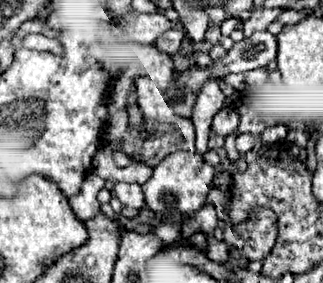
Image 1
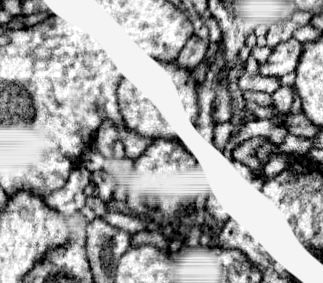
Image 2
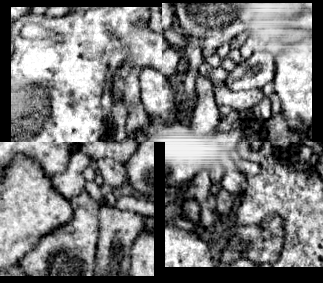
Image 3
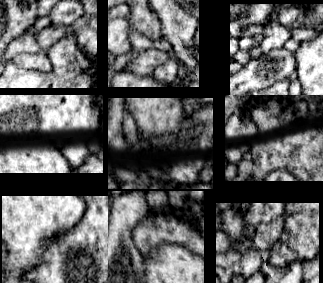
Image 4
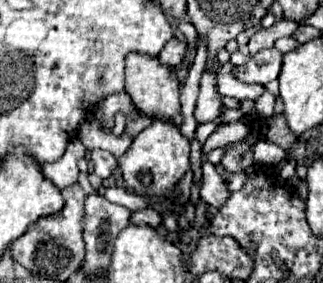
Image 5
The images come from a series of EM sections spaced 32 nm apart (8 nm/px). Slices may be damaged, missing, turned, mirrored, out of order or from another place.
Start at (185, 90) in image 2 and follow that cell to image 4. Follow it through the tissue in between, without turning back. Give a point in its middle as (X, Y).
(154, 110)

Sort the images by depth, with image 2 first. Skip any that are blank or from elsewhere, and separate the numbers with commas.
2, 5, 3, 1, 4

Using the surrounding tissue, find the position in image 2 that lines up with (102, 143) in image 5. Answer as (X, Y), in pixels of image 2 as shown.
(105, 166)

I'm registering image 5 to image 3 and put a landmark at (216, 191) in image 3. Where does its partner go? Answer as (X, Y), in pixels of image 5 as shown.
(196, 200)

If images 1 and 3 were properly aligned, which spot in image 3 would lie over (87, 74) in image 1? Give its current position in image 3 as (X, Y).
(89, 64)

